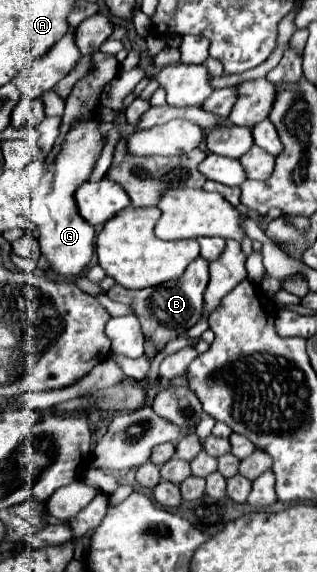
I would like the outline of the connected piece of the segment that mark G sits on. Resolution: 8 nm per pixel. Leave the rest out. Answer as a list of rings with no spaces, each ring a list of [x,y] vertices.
[[[90,119],[74,125],[66,133],[66,143],[62,145],[56,161],[48,167],[36,193],[32,195],[32,221],[38,227],[40,251],[50,263],[50,269],[60,277],[78,277],[86,271],[94,253],[94,227],[88,225],[76,211],[74,191],[86,181],[92,171],[100,151],[102,135],[98,131],[98,119]]]

